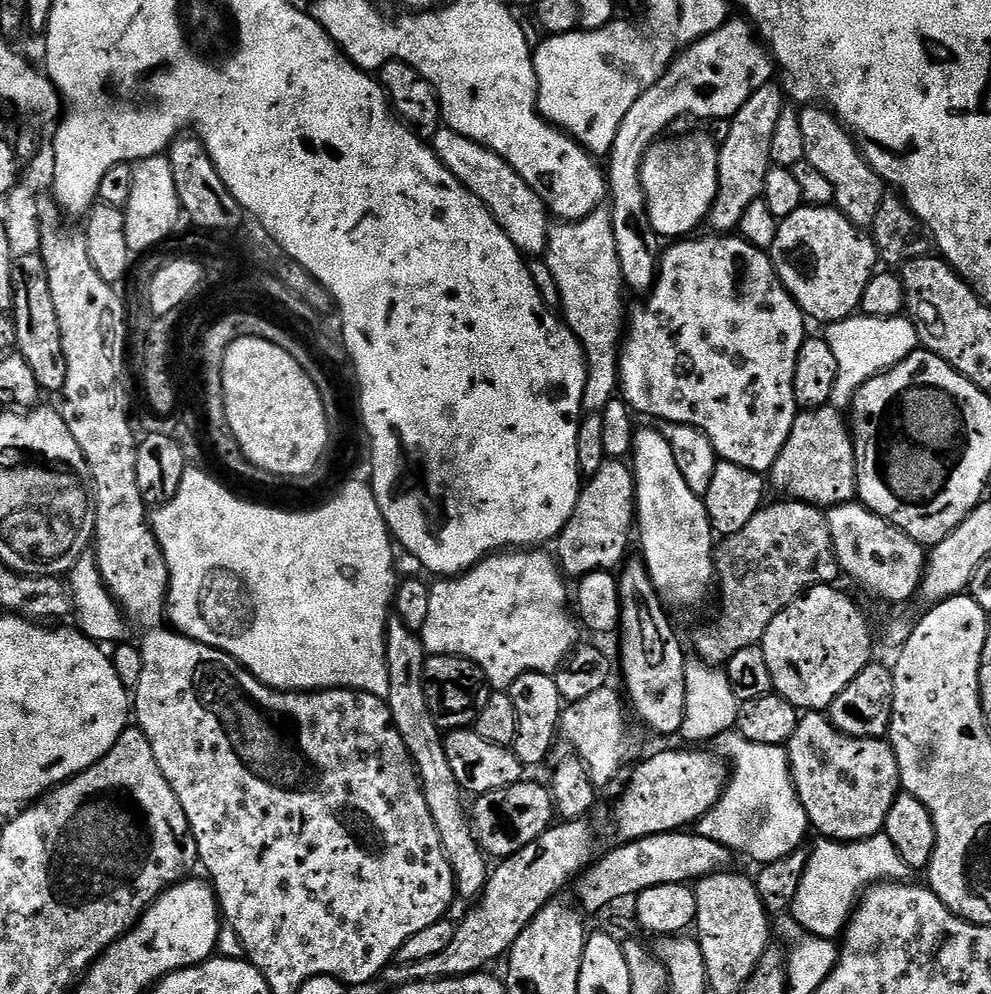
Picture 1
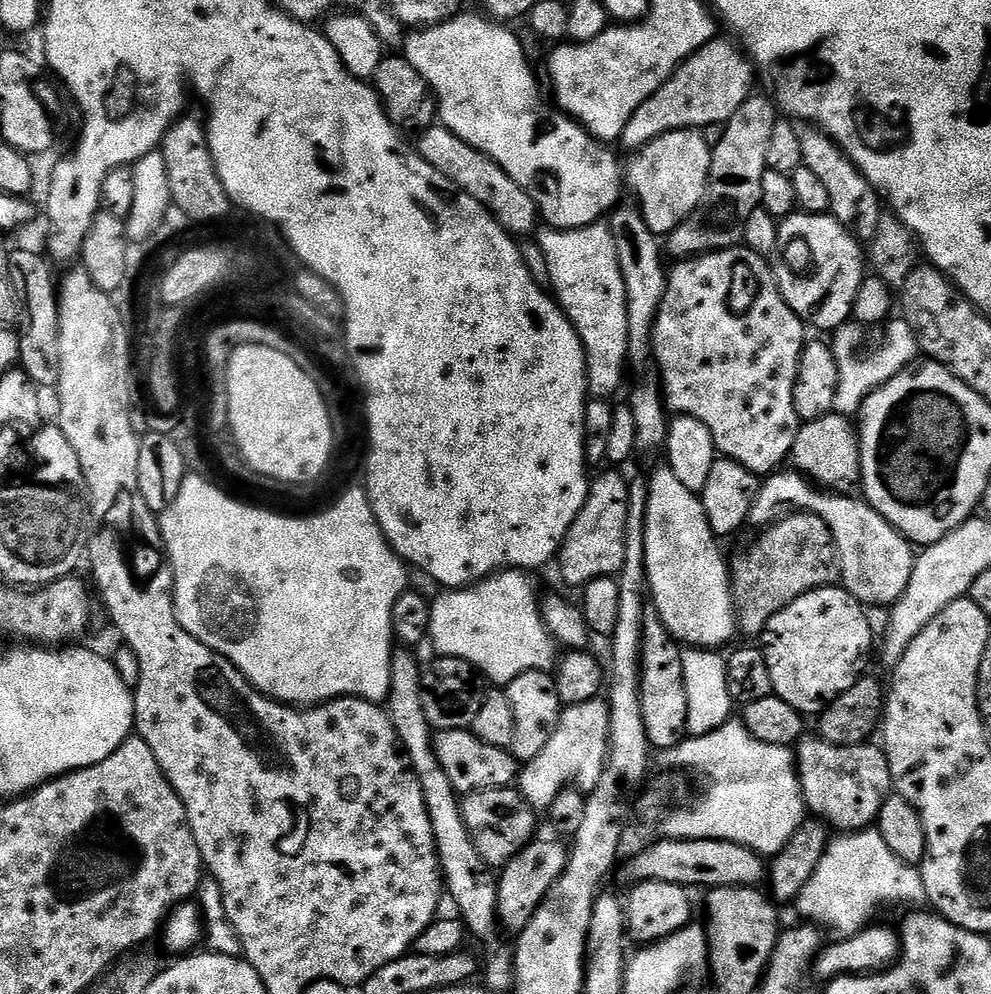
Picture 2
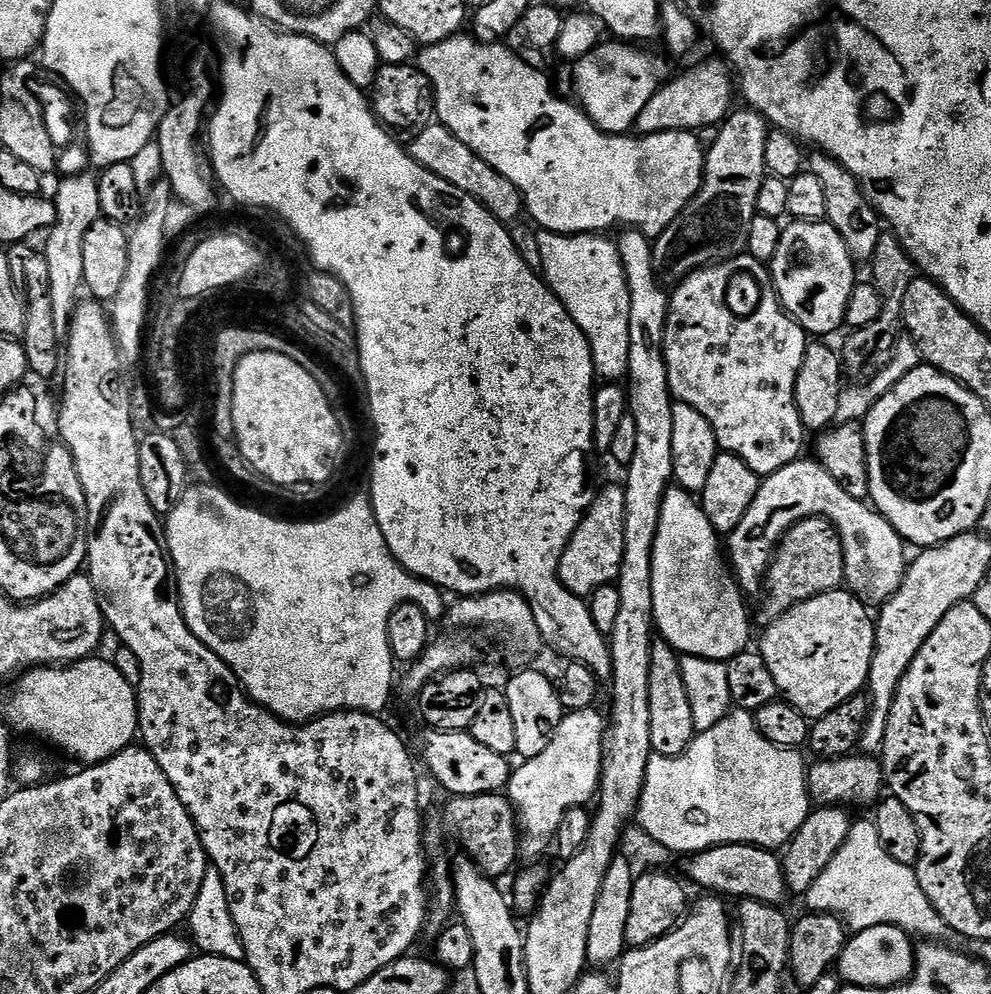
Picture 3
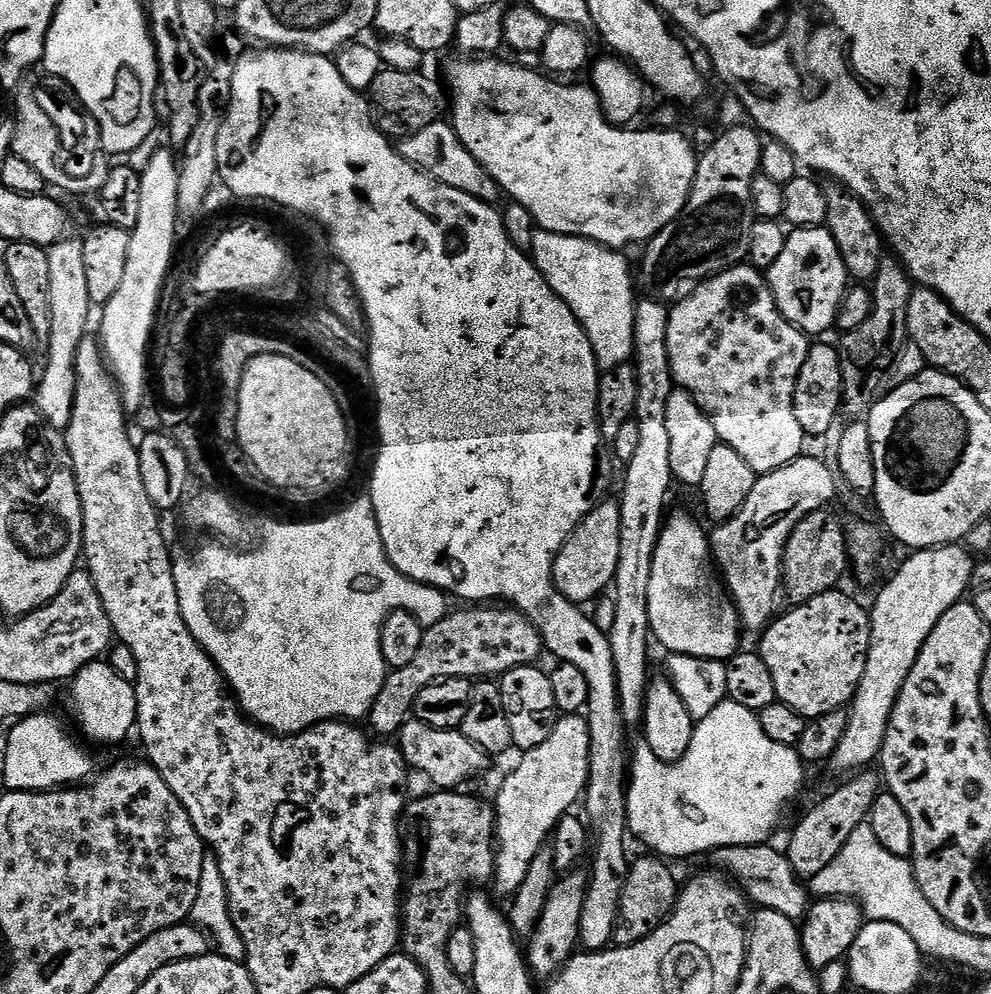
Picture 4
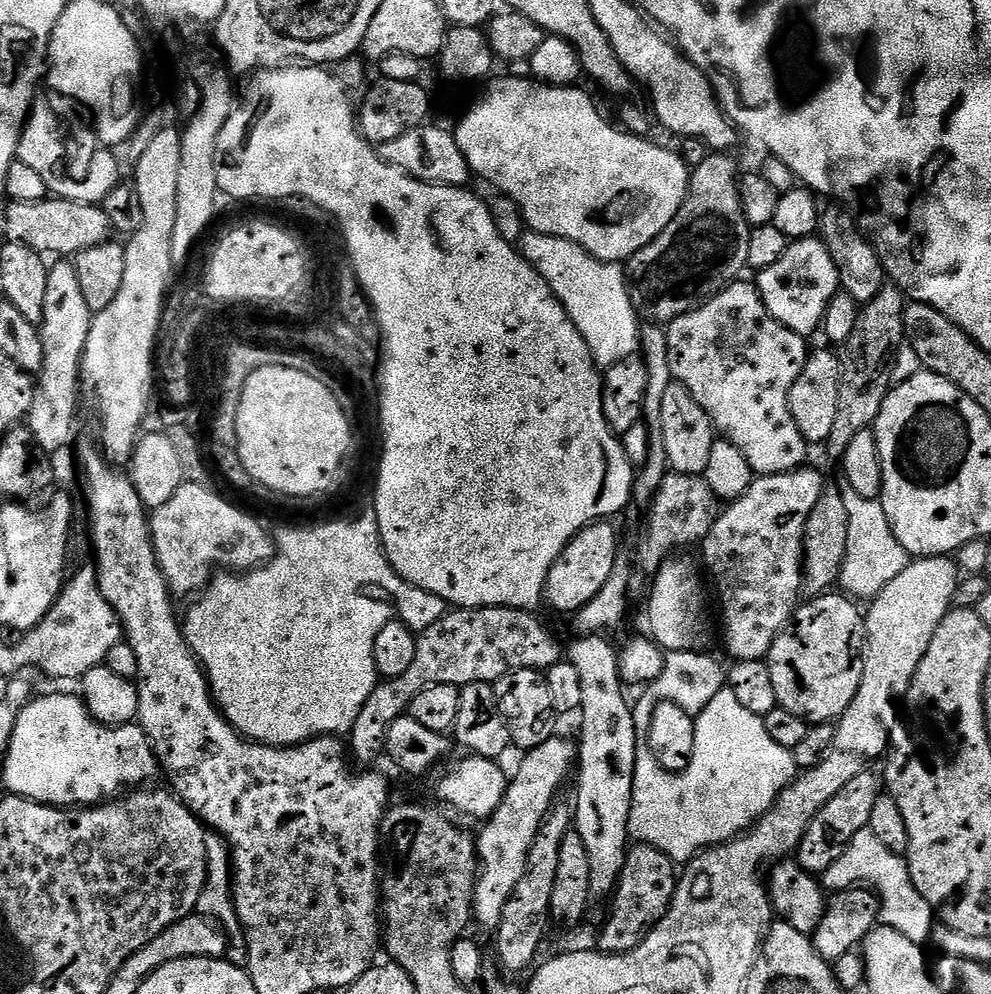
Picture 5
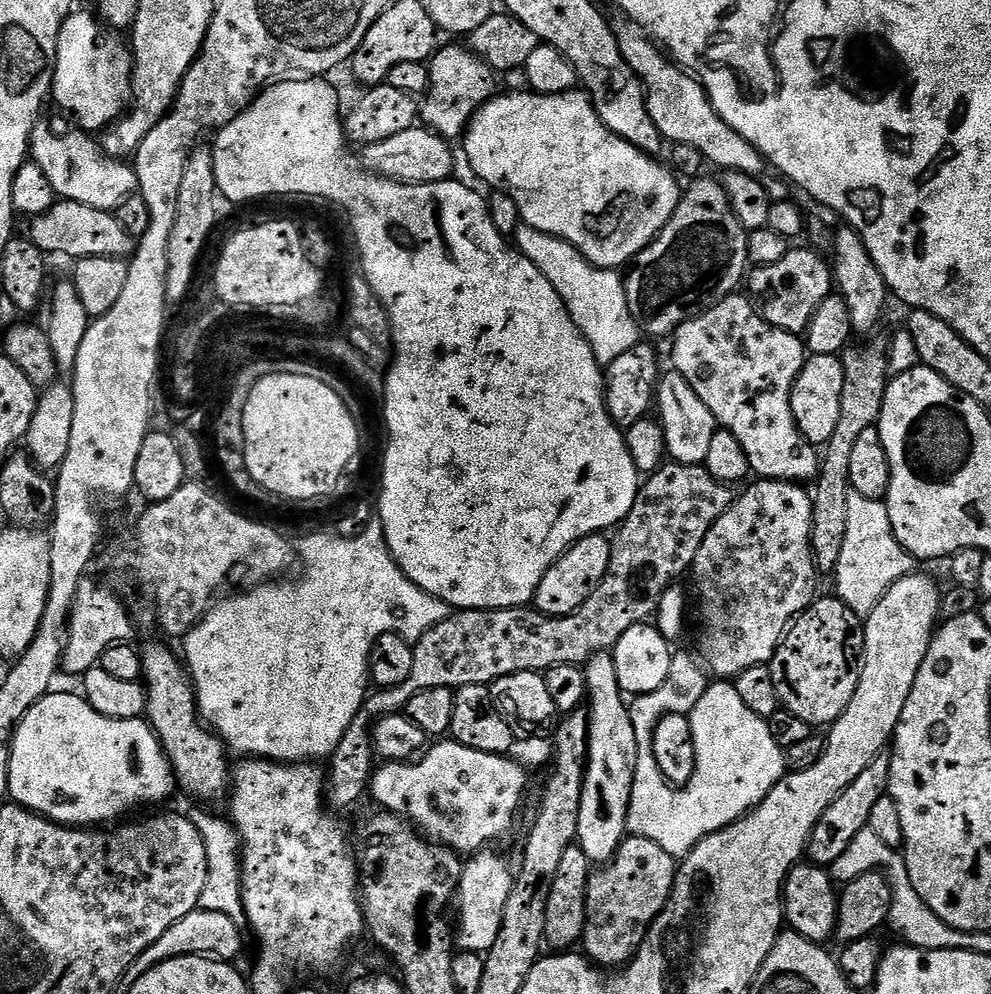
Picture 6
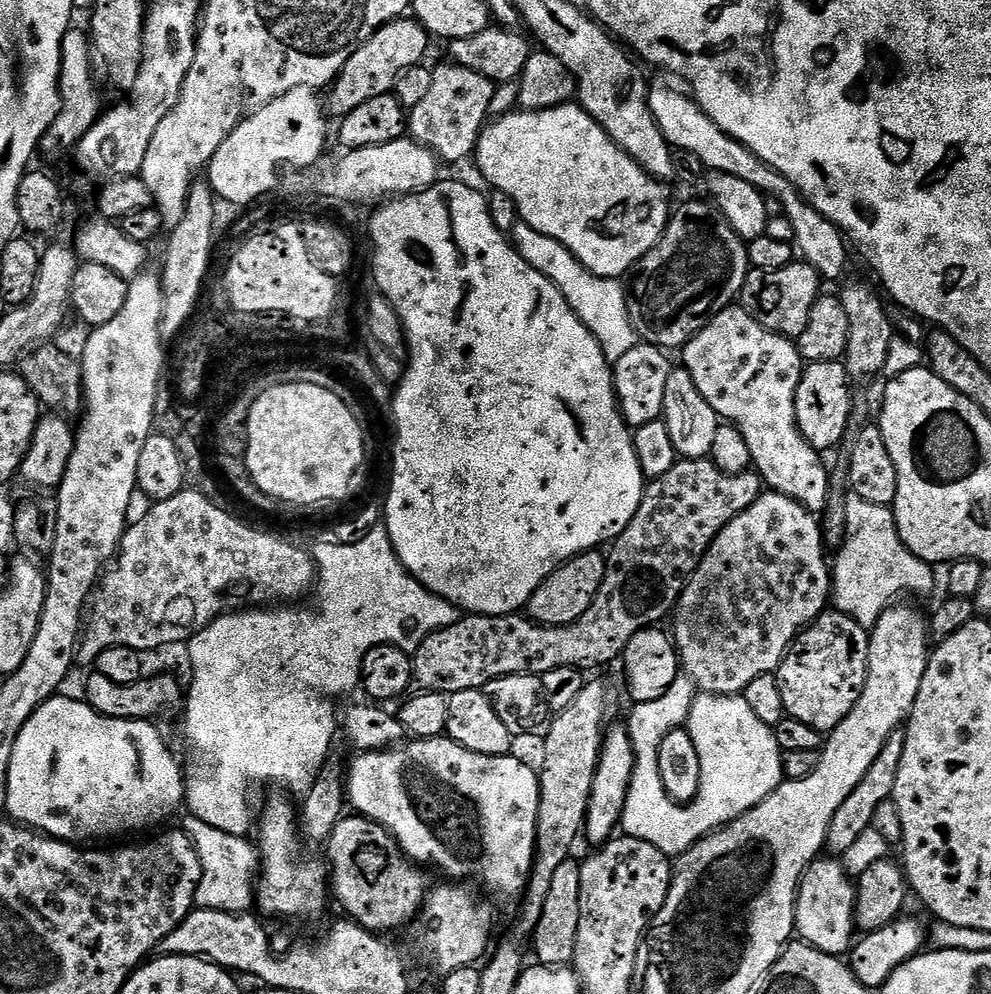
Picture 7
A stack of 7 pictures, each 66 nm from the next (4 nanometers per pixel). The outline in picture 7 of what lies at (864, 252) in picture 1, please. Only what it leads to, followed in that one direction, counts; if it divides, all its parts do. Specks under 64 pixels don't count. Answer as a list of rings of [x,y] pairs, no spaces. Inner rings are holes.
[[[793,262],[782,270],[773,272],[752,268],[738,300],[759,324],[766,326],[766,330],[777,332],[779,336],[799,338],[802,330],[806,330],[806,322],[810,318],[814,302],[822,295],[820,284],[822,285],[822,277],[803,262]]]

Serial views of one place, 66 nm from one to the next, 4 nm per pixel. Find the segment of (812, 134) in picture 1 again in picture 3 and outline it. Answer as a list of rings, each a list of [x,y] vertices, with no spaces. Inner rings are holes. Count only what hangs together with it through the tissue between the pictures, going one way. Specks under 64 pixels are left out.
[[[823,154],[812,155],[807,157],[806,168],[814,174],[814,178],[818,178],[818,182],[822,182],[822,191],[826,194],[827,223],[832,224],[834,230],[838,230],[853,260],[871,261],[874,246],[878,246],[878,238],[882,235],[880,215],[876,213],[876,208],[866,198],[860,183],[847,170]]]

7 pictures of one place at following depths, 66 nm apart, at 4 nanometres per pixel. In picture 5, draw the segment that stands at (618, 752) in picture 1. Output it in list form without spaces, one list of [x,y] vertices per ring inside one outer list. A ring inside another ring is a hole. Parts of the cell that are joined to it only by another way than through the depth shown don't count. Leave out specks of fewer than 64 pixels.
[[[557,734],[550,737],[542,746],[531,749],[528,756],[516,768],[516,777],[513,775],[508,781],[508,789],[504,795],[504,800],[496,807],[493,816],[488,817],[484,828],[478,832],[478,879],[476,881],[476,895],[474,897],[474,920],[478,925],[495,930],[502,922],[502,910],[506,907],[506,902],[510,894],[514,894],[514,886],[518,886],[518,878],[526,870],[526,858],[530,854],[530,846],[538,834],[538,830],[544,825],[544,820],[548,813],[552,811],[557,803],[556,795],[560,792],[560,787],[568,780],[568,775],[573,775],[574,765],[578,760],[578,748],[575,743],[563,740],[563,735]]]

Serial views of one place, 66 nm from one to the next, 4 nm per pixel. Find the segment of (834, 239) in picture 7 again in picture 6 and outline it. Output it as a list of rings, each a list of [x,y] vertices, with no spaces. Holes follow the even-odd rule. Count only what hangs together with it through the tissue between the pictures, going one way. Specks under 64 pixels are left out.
[[[632,30],[636,32],[619,33],[620,49],[622,50],[622,58],[626,58],[626,62],[630,62],[630,66],[634,70],[634,74],[644,81],[644,90],[648,101],[648,113],[650,118],[654,118],[654,126],[658,126],[660,135],[665,141],[671,142],[673,145],[685,144],[692,146],[695,150],[700,150],[704,155],[705,161],[709,165],[717,164],[720,170],[730,172],[741,172],[747,176],[757,178],[763,177],[766,169],[766,161],[761,156],[759,150],[750,142],[746,142],[746,138],[742,138],[742,134],[735,132],[727,122],[720,117],[714,110],[714,106],[710,102],[708,93],[705,92],[703,84],[696,79],[695,75],[689,74],[681,65],[673,62],[643,31]]]

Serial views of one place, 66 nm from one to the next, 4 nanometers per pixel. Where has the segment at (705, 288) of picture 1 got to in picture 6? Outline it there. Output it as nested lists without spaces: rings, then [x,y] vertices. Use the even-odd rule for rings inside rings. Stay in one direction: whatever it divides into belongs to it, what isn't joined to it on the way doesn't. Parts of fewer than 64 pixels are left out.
[[[733,294],[727,296],[722,302],[715,304],[708,312],[703,312],[701,316],[695,316],[692,320],[687,320],[684,325],[671,337],[672,343],[672,364],[671,367],[675,371],[682,374],[682,378],[686,378],[686,382],[690,382],[690,386],[694,386],[694,394],[698,394],[698,398],[702,398],[702,402],[706,402],[706,406],[710,410],[710,414],[714,414],[717,425],[723,431],[734,434],[734,438],[738,438],[738,442],[742,442],[742,450],[746,450],[746,458],[750,462],[752,472],[757,477],[765,480],[786,480],[789,482],[809,482],[815,481],[820,474],[820,462],[822,459],[817,445],[811,444],[804,435],[798,430],[796,419],[792,413],[792,387],[798,378],[798,374],[804,369],[806,359],[806,344],[803,339],[795,332],[787,332],[781,328],[775,328],[773,324],[768,323],[763,315],[758,311],[757,305],[753,303],[747,295]]]

